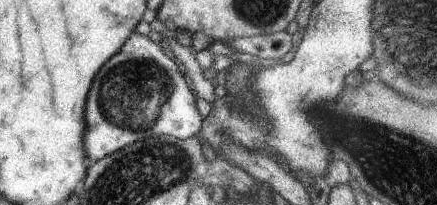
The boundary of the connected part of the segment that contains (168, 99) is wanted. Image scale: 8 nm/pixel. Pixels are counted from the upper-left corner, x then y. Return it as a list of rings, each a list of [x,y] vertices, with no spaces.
[[[136,31],[132,33],[130,41],[126,41],[124,47],[102,65],[92,81],[86,101],[90,133],[84,145],[88,165],[136,139],[166,135],[185,140],[196,136],[201,130],[203,117],[182,72],[176,61],[162,50],[160,43]]]

